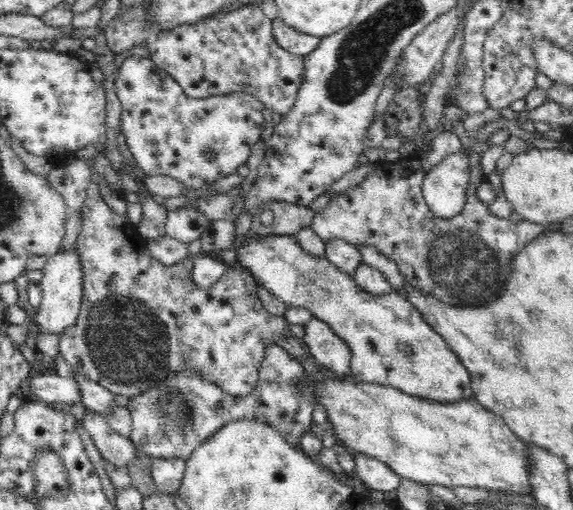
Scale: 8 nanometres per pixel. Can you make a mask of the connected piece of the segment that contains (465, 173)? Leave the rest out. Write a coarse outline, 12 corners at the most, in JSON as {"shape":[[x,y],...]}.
{"shape":[[491,140],[448,154],[426,172],[422,193],[432,213],[453,218],[467,202],[471,154]]}

